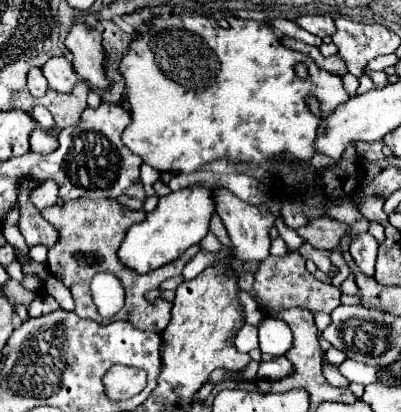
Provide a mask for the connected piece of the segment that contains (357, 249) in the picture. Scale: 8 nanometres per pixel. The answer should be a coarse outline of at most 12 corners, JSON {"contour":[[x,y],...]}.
{"contour":[[371,233],[351,241],[351,255],[365,275],[373,275],[379,243]]}

